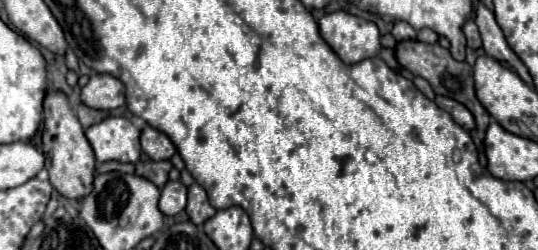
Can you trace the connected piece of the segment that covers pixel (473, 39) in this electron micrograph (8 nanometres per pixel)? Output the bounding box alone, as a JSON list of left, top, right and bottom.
[464,20,482,50]

